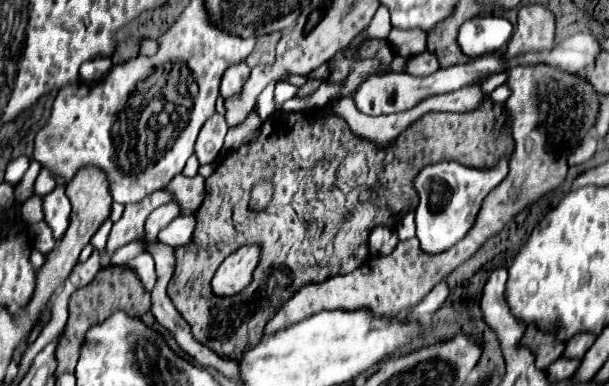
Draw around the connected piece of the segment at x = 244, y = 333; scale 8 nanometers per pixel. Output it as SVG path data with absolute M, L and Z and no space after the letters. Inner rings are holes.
M485 94L483 104L471 112L425 114L409 128L405 128L401 136L385 148L377 148L365 138L355 136L345 118L329 116L319 122L311 122L311 114L289 114L287 130L287 118L283 116L283 112L277 112L261 126L261 134L255 142L245 144L237 148L237 152L225 156L219 168L207 178L207 196L201 208L197 210L199 224L195 228L193 240L187 246L175 248L177 268L173 280L169 282L169 298L181 312L183 320L191 326L191 332L197 342L209 346L221 358L237 360L237 356L241 356L241 352L249 344L257 344L257 340L261 340L265 324L273 318L273 312L277 312L277 308L293 296L295 288L299 290L309 282L321 282L331 274L349 274L365 262L369 254L369 232L377 224L395 224L401 212L405 212L405 206L407 212L415 210L419 196L413 186L413 180L425 166L443 160L457 160L465 166L475 168L493 166L497 162L495 154L491 154L493 142L499 148L499 156L507 156L515 150L505 104L495 106L489 94ZM261 180L269 180L273 184L273 198L265 210L249 210L249 192ZM249 242L261 244L261 264L257 266L255 282L265 282L265 288L259 288L253 302L239 302L239 296L217 298L211 292L213 274L231 252L235 252L241 244Z

